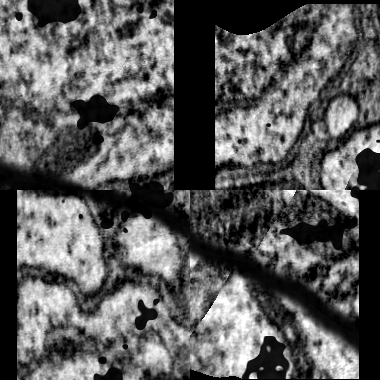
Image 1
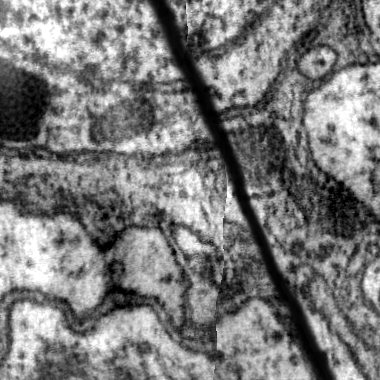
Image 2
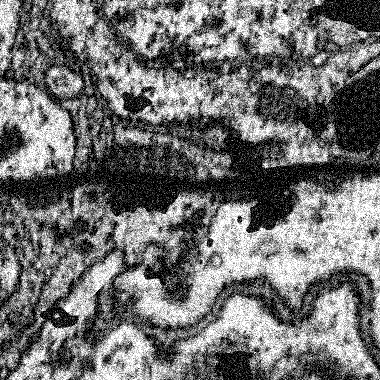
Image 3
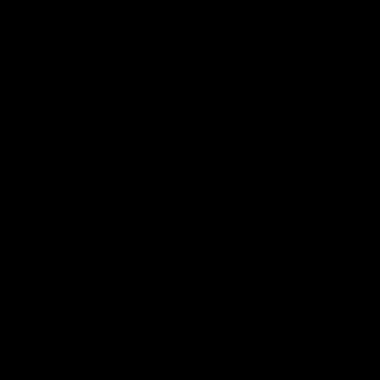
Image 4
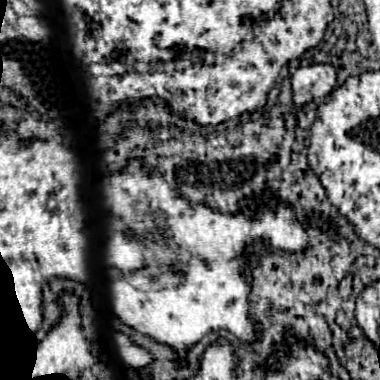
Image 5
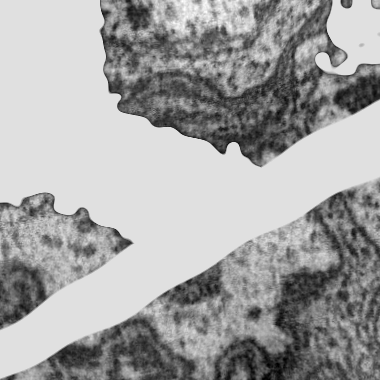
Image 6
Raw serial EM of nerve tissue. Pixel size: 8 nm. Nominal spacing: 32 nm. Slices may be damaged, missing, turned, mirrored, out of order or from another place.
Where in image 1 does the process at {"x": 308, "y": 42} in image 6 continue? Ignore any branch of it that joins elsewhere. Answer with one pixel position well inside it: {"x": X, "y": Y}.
{"x": 342, "y": 114}

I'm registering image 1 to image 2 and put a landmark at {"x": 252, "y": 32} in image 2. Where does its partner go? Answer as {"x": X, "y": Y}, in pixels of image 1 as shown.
{"x": 280, "y": 79}

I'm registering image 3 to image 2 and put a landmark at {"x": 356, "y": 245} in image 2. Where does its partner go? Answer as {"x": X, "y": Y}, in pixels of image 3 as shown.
{"x": 23, "y": 222}

